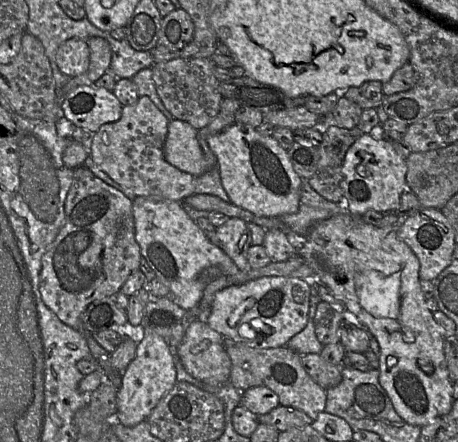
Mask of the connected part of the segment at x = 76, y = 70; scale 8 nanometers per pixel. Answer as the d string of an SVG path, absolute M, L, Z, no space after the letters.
M70 38L59 46L56 63L63 74L73 78L82 75L87 70L89 57L87 40Z

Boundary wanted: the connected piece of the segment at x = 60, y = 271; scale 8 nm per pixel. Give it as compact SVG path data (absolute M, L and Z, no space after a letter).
M85 166L78 167L74 170L73 173L73 180L68 191L66 200L65 200L65 220L64 223L59 230L55 240L51 244L48 251L43 255L41 261L41 270L40 270L40 282L39 282L39 292L42 297L43 302L45 305L66 325L72 327L73 329L77 330L78 332L82 333L84 338L87 341L89 346L91 355L96 360L100 371L102 371L102 384L113 384L117 388L121 387L123 372L118 371L112 366L111 357L112 354L105 351L96 341L92 335L92 332L87 331L82 324L81 315L86 309L86 307L98 300L100 298L105 297L114 297L121 289L124 282L127 278L135 271L140 269L140 260L142 258L140 247L135 240L135 225L134 225L134 217L132 211L132 200L128 199L124 194L119 192L118 190L112 188L111 186L107 185L105 182L97 178L88 168Z

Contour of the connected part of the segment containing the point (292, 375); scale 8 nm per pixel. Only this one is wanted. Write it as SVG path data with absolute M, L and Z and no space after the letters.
M223 339L224 349L231 361L230 382L244 392L254 387L266 387L279 397L280 405L305 412L313 420L325 411L327 393L307 373L301 355L287 346L278 348L250 347L230 339Z

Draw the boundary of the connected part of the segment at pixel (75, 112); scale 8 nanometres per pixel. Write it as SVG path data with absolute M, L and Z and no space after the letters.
M95 85L79 86L60 100L60 117L96 133L103 124L119 120L122 107L113 91Z

